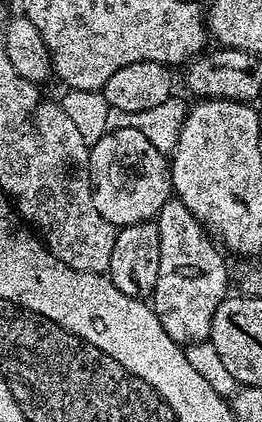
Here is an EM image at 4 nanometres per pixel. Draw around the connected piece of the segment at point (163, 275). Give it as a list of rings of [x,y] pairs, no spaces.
[[[176,196],[169,198],[167,204],[163,204],[155,221],[159,228],[159,280],[155,280],[151,299],[153,311],[159,316],[159,324],[163,324],[163,332],[167,332],[167,336],[171,336],[171,340],[178,344],[206,341],[211,332],[215,308],[219,308],[219,304],[230,293],[231,270],[225,267],[226,255],[219,249],[209,231],[202,226],[201,221],[191,212],[191,208],[187,208],[187,204],[183,204]]]

